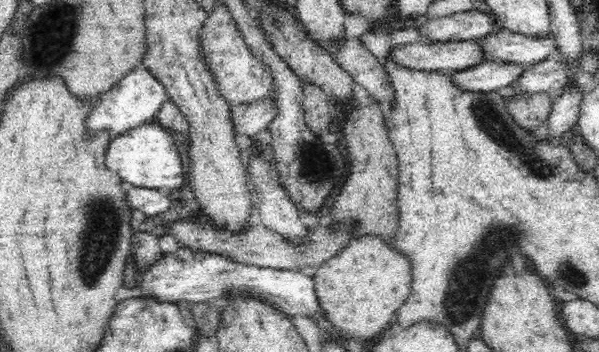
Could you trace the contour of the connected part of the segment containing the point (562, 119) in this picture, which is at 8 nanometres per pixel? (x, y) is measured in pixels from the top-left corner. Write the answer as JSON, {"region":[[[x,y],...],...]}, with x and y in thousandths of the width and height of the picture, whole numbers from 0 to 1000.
{"region":[[[950,253],[925,287],[925,307],[917,327],[915,381],[925,392],[943,392],[962,355],[967,330],[967,281],[972,256]]]}

